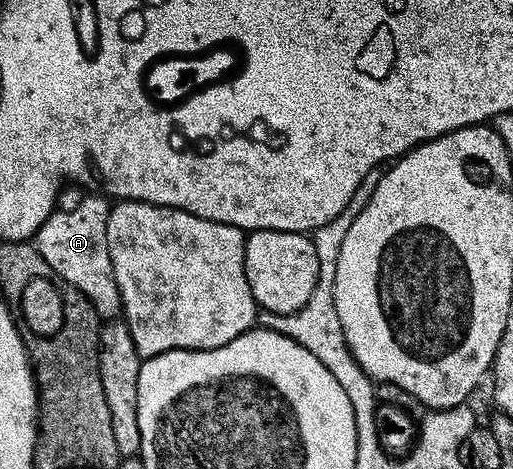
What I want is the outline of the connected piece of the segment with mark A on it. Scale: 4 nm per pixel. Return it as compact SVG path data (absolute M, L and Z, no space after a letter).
M88 195L92 196L65 212L53 212L35 232L34 241L36 240L36 248L40 251L39 259L48 264L63 283L74 285L94 306L97 316L116 318L121 315L122 305L110 262L110 250L106 246L106 222L110 204L103 195Z

